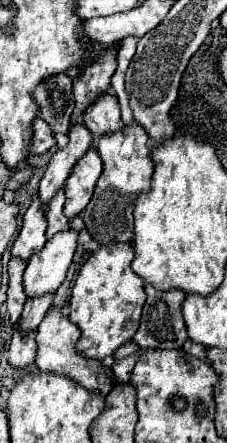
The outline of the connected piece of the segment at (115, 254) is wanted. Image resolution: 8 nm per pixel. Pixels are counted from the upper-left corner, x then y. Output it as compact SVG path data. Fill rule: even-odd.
M112 243L100 247L96 253L88 257L82 265L70 295L70 321L82 331L82 337L76 349L90 359L102 361L104 357L112 355L120 345L128 343L134 333L138 331L142 305L146 301L144 281L138 277L130 263L134 257L132 243Z

